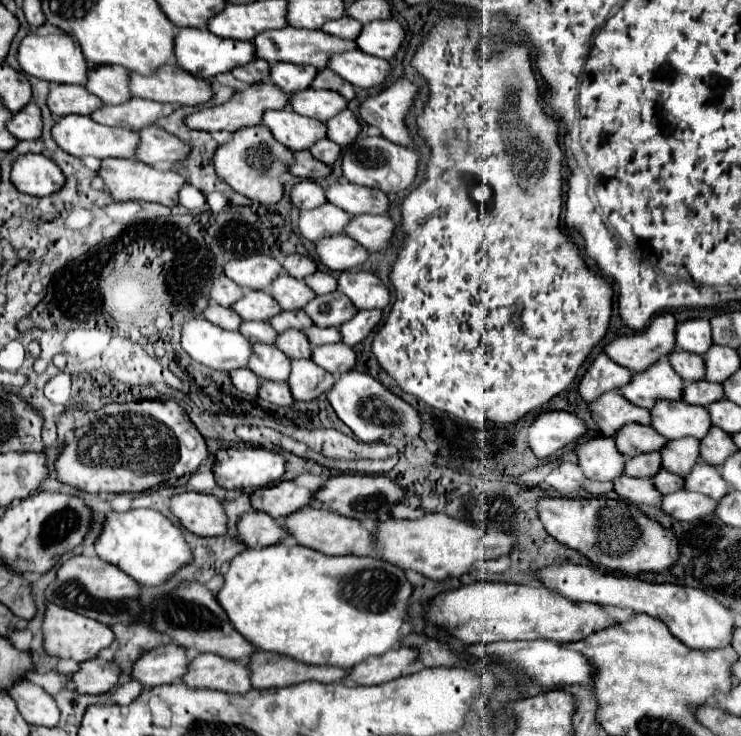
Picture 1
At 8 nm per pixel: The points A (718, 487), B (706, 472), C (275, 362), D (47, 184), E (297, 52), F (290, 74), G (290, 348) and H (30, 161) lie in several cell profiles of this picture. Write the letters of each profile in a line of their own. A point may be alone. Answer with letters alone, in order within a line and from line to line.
A B
C
D H
E
F
G

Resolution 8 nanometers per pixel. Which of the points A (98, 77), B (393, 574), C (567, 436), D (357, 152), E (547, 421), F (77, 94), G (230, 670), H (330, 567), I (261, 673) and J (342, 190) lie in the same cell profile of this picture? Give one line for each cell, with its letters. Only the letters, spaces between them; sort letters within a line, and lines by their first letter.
A
B H
C E
D
F
G
I
J

